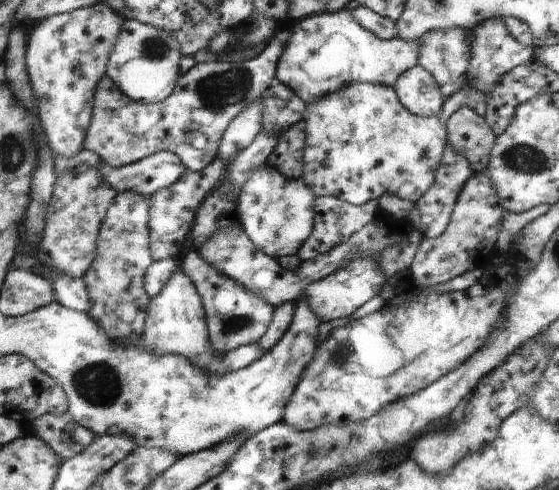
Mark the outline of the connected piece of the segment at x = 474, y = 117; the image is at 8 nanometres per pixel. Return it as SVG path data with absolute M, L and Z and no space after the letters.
M459 107L445 123L447 142L461 153L474 172L487 169L496 136L485 122L469 107Z

